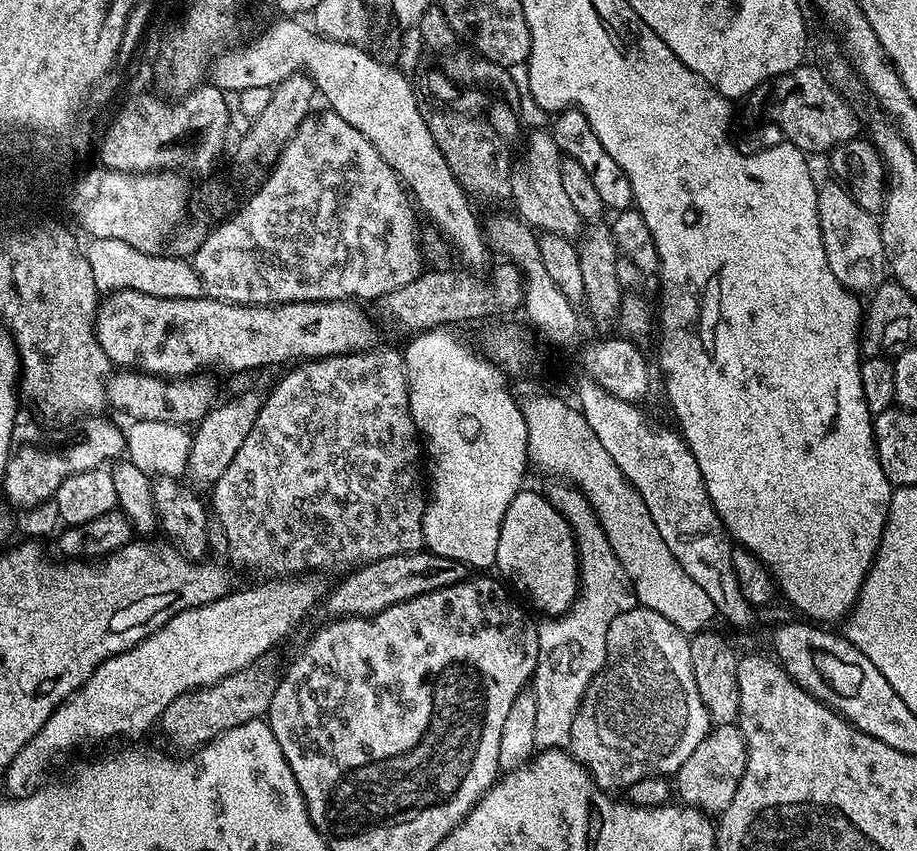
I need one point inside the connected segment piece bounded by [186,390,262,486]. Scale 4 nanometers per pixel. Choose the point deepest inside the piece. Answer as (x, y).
(219, 436)

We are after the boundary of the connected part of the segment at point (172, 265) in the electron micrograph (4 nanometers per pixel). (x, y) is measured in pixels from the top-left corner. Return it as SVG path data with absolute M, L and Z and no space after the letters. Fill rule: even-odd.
M118 238L89 239L87 243L90 270L101 293L111 294L121 288L133 288L142 294L162 298L194 298L201 295L200 279L187 259L136 250Z

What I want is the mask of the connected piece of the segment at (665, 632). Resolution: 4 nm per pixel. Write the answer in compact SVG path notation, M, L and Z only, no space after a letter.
M641 606L618 614L618 618L614 618L614 622L610 622L610 630L606 630L606 654L608 658L604 662L604 668L588 687L583 702L580 703L580 709L574 718L574 726L570 728L570 738L567 742L572 759L577 760L591 774L592 780L599 788L627 790L632 783L647 776L671 777L682 766L682 762L686 762L686 758L690 758L690 754L694 754L694 746L698 746L698 742L702 742L702 738L706 738L706 734L710 730L710 717L702 702L702 694L698 694L698 682L694 682L694 670L692 669L688 641L689 637L674 622L670 622L669 618L664 618L662 614Z

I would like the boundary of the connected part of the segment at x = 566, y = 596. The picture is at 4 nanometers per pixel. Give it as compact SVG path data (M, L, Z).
M521 490L514 496L506 510L494 568L513 589L525 592L534 607L541 608L549 617L560 616L572 607L580 587L576 539L563 514L554 510L539 491L528 491Z

